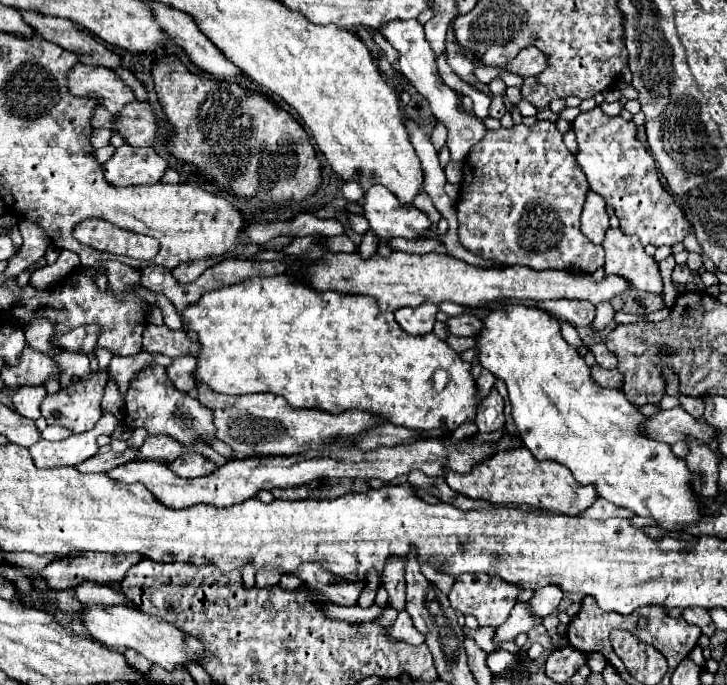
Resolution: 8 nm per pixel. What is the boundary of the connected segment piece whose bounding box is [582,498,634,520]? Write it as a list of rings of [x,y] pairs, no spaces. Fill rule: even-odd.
[[[598,498],[586,512],[582,512],[584,518],[594,518],[594,520],[608,520],[608,518],[616,518],[616,516],[622,516],[622,518],[630,518],[634,514],[630,514],[630,510],[622,510],[618,506],[612,506],[608,504],[606,500]]]

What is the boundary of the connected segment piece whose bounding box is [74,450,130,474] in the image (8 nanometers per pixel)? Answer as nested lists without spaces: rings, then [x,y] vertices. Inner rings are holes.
[[[130,450],[118,454],[118,452],[106,452],[106,454],[96,454],[92,456],[90,460],[74,466],[78,472],[82,474],[88,474],[88,472],[110,472],[114,466],[120,466],[120,464],[126,464],[130,460]]]

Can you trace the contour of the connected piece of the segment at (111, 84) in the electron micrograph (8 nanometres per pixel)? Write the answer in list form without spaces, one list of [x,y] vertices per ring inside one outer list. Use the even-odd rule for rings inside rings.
[[[74,66],[74,72],[70,72],[68,78],[68,86],[74,96],[90,94],[98,98],[102,106],[114,116],[118,116],[126,104],[136,100],[132,88],[114,70],[104,66]]]

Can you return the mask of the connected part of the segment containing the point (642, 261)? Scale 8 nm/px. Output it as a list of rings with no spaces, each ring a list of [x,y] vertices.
[[[608,228],[604,242],[606,274],[628,278],[630,286],[646,292],[662,292],[662,278],[658,264],[648,256],[634,236],[626,236],[620,228]]]

